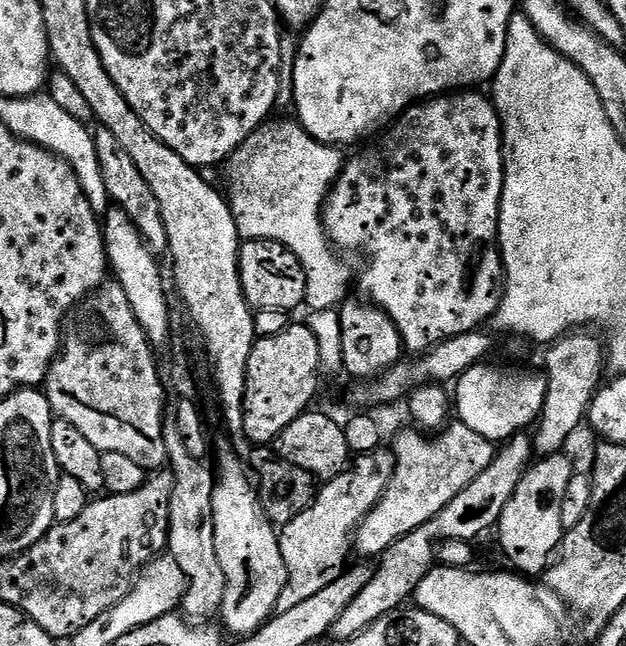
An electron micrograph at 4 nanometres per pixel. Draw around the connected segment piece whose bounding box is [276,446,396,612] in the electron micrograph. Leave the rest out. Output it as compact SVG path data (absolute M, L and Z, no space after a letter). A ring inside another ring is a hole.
M381 446L372 452L359 453L351 466L317 491L316 499L309 508L302 510L302 514L298 514L294 522L279 529L282 560L286 562L288 577L282 594L278 594L276 612L291 610L314 598L314 594L326 590L330 582L334 582L345 572L349 563L348 555L353 555L354 552L354 541L360 523L382 498L384 488L395 469L396 455L392 453L391 447Z

